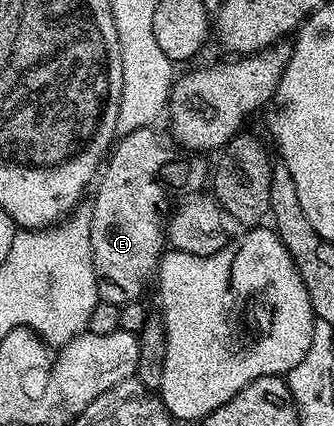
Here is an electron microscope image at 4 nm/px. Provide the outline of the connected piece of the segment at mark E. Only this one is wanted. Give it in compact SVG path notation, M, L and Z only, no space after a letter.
M145 126L131 134L121 135L110 151L108 161L93 191L95 194L90 212L90 239L92 240L92 264L96 268L98 296L101 301L111 302L119 308L129 302L139 301L143 297L142 293L145 292L146 285L149 282L151 285L158 273L158 262L161 261L164 253L162 205L166 202L166 186L162 183L162 178L172 189L178 190L183 186L186 192L201 191L202 181L205 178L207 181L208 178L208 162L206 166L205 160L202 159L205 157L195 156L179 148L165 133L157 134L156 131L157 129Z

